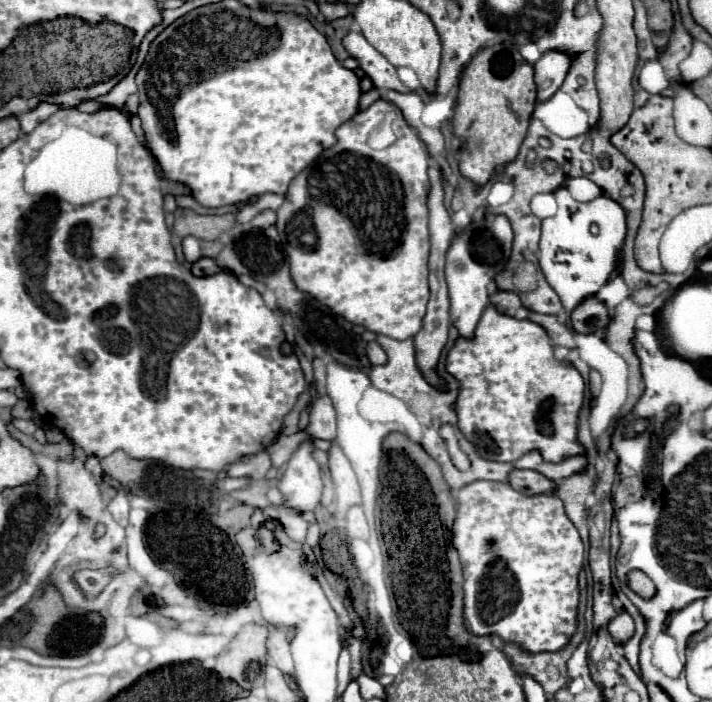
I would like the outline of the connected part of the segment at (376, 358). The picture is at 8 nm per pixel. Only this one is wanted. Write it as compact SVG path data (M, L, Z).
M369 342L367 344L367 356L369 356L369 360L371 360L371 364L387 364L387 354L385 354L385 350L381 348L381 344L377 344L377 342Z

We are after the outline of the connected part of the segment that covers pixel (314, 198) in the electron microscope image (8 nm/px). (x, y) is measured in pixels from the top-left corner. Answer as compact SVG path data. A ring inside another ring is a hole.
M381 90L381 98L383 100L373 102L367 110L359 110L351 120L341 124L335 132L337 144L293 178L285 202L277 210L277 230L285 242L291 276L299 290L309 292L353 324L375 334L407 340L421 330L421 320L425 318L431 296L427 268L431 246L427 228L429 154L401 111L387 99L385 91ZM384 120L391 125L395 144L391 148L372 149L367 140Z

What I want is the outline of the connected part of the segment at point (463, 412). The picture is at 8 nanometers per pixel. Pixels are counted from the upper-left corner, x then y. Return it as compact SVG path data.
M489 304L475 328L473 338L459 336L455 340L447 354L445 370L459 382L459 396L453 402L457 426L481 458L517 462L521 456L537 450L545 462L561 462L569 456L585 454L583 444L577 440L579 414L585 400L585 382L571 362L555 358L553 342L539 324L501 314L493 304Z

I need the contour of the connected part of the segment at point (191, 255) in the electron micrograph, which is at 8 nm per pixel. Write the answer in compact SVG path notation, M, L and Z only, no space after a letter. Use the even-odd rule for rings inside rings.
M187 236L183 240L183 254L187 258L187 262L197 262L201 258L201 250L199 250L199 240L195 236Z

